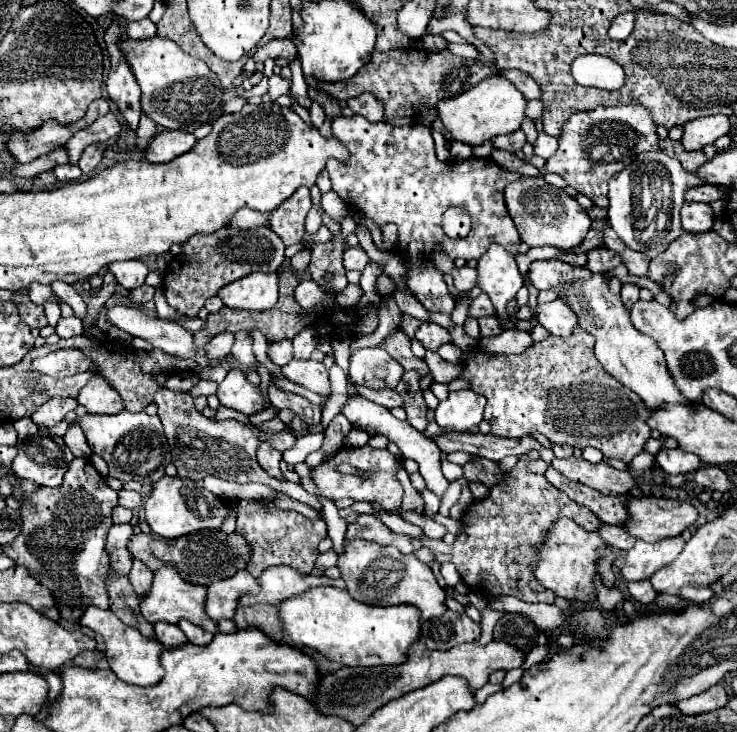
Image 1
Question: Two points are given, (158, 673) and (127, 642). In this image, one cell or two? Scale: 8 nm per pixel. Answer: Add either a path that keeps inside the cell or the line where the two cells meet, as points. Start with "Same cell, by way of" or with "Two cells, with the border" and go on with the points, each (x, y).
Same cell, by way of (135, 661)

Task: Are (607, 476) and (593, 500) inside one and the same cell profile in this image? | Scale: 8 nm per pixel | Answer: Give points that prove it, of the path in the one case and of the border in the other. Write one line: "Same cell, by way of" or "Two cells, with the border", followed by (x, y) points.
Two cells, with the border (551, 466), (559, 470), (562, 475), (582, 485), (587, 485), (598, 491), (598, 493), (625, 498)

